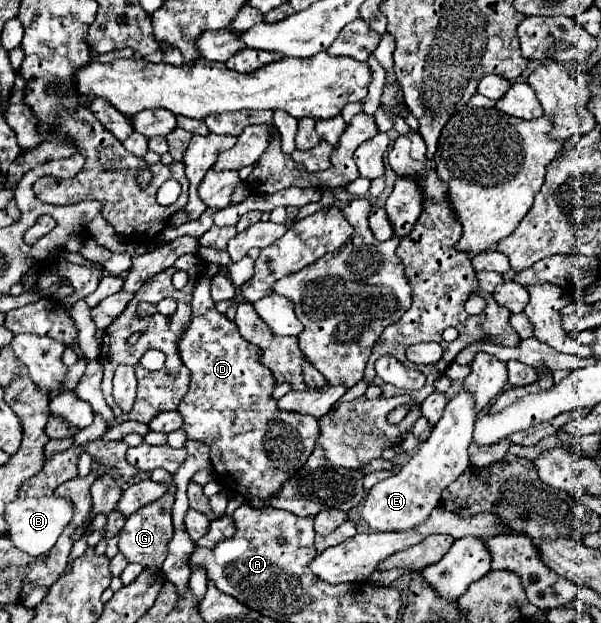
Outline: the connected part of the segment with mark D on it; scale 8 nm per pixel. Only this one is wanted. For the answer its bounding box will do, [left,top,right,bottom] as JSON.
[177,276,319,508]

